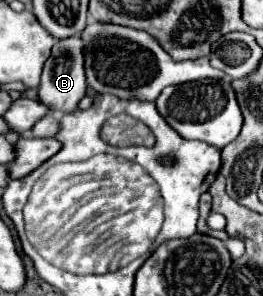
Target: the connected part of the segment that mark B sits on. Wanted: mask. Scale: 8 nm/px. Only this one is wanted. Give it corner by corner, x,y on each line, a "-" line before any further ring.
70,36
58,40
52,48
50,58
44,64
42,82
40,82
40,100
50,106
54,112
72,112
80,98
86,94
86,72
84,72
84,42
80,36

